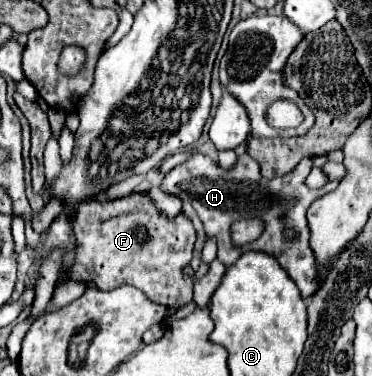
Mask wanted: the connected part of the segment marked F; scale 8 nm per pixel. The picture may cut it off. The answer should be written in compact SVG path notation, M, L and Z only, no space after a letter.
M142 194L108 202L88 200L78 206L72 232L76 248L68 268L70 280L90 282L98 290L114 290L130 284L168 308L182 308L192 300L192 280L184 276L182 268L192 260L196 232L184 214L166 220L154 202Z

